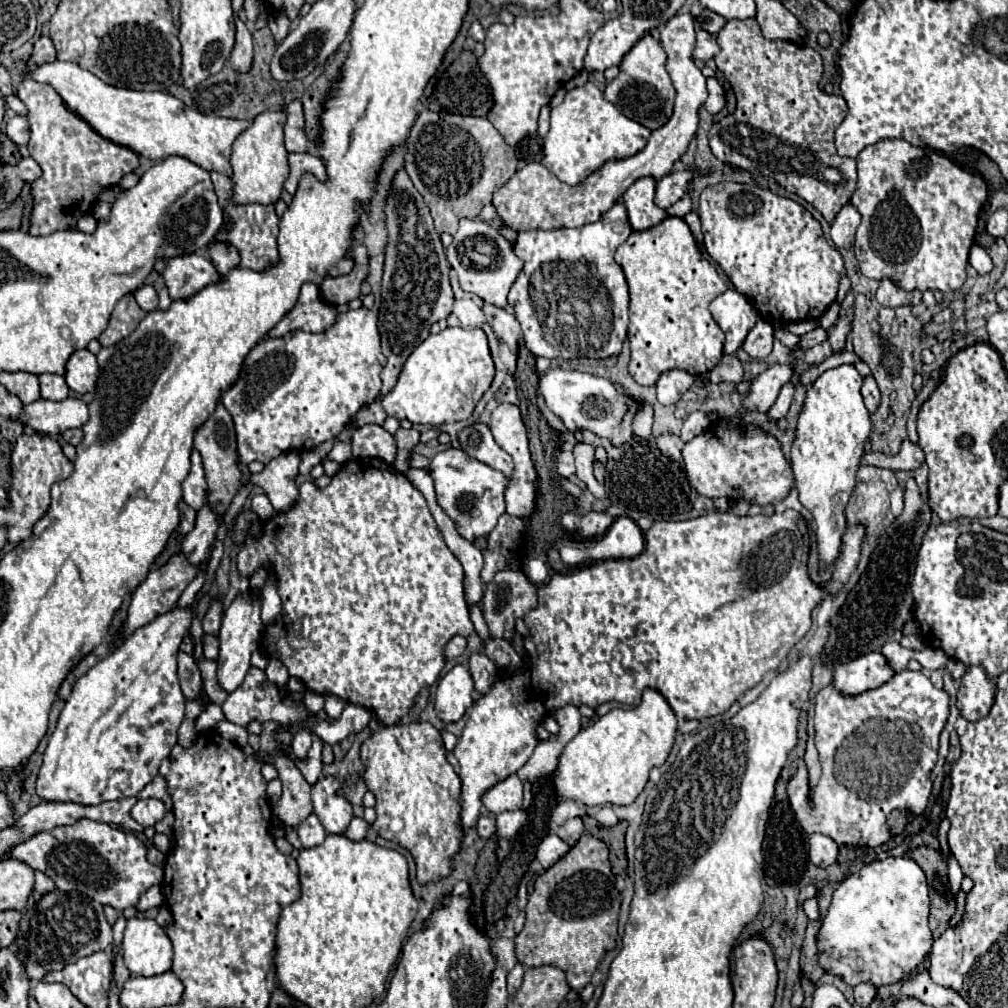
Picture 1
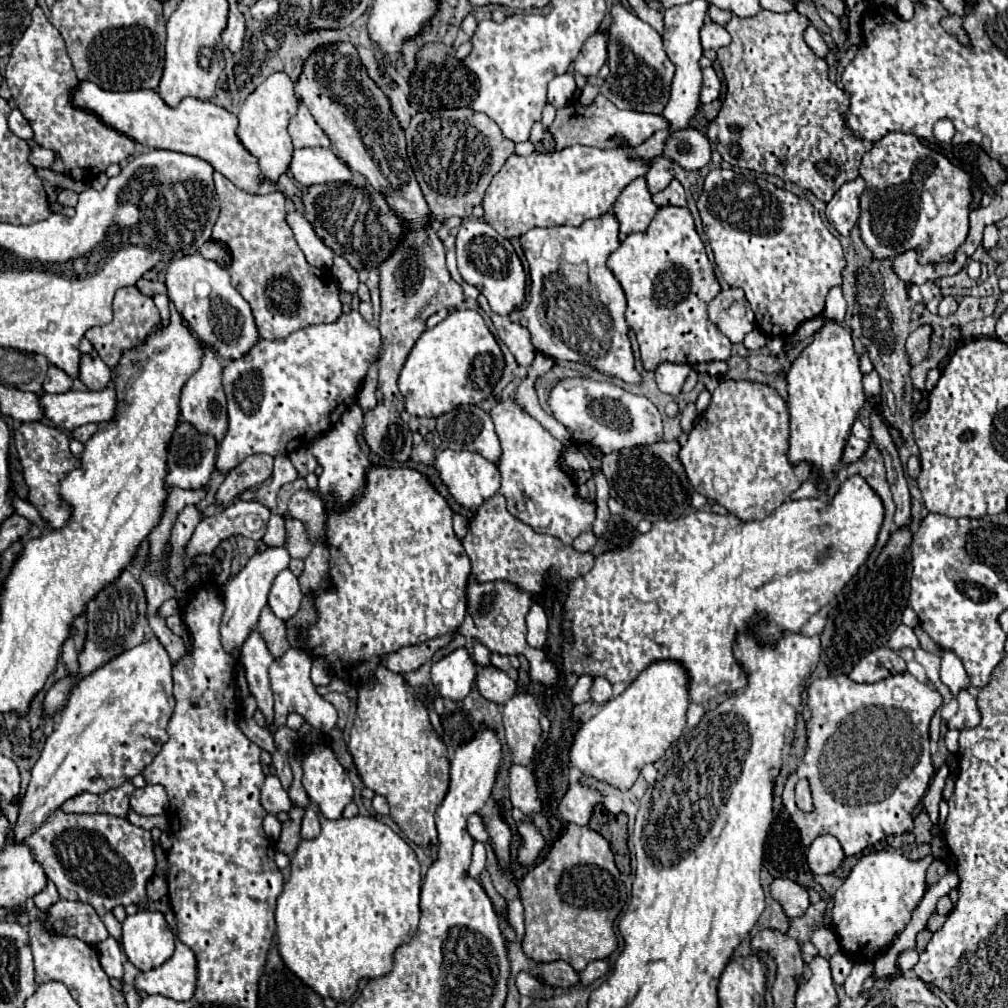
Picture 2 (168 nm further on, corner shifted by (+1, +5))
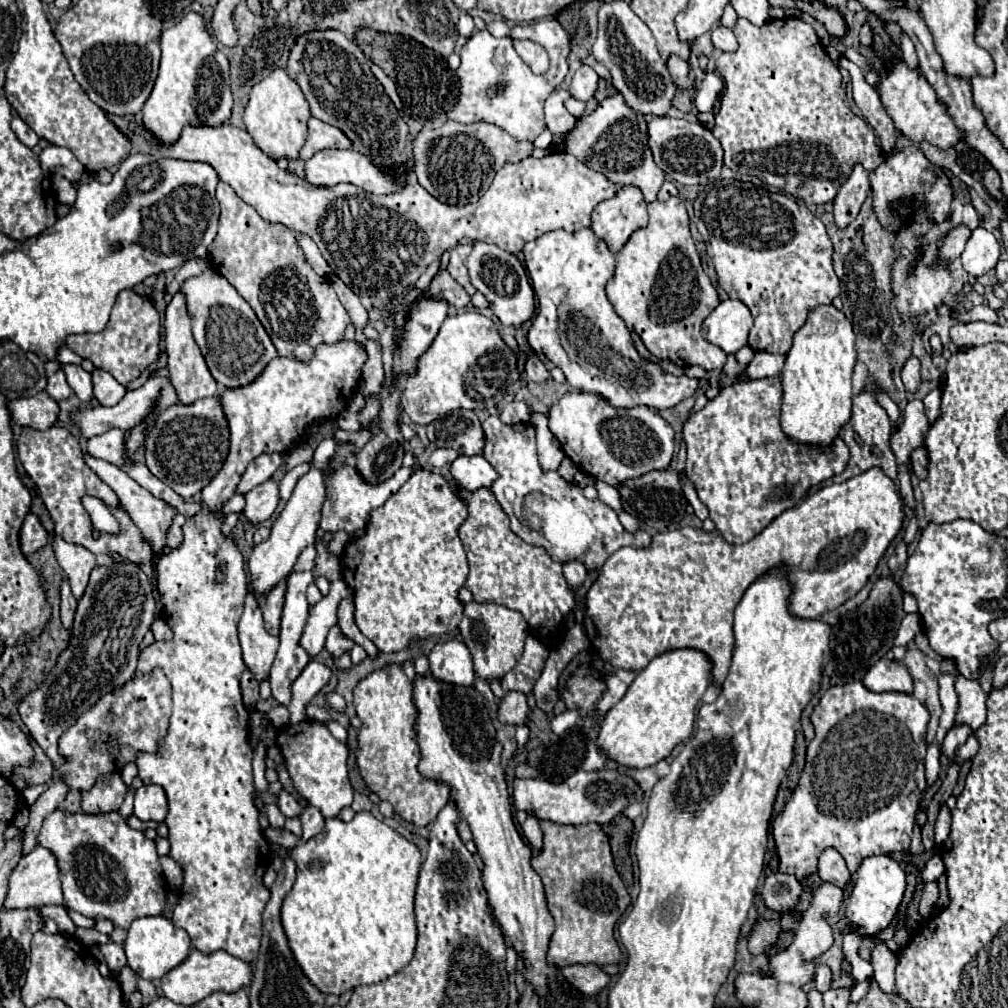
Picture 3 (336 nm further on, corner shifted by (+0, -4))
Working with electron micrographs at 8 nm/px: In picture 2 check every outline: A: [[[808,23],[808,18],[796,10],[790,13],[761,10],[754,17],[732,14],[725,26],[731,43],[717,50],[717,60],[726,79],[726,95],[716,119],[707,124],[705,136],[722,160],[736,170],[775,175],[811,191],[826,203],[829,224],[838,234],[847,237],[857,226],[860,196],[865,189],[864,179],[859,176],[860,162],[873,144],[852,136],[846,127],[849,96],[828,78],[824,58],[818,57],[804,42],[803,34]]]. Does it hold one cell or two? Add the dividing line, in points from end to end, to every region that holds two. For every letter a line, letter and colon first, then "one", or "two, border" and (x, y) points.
A: two, border (858, 176), (846, 182), (826, 204)

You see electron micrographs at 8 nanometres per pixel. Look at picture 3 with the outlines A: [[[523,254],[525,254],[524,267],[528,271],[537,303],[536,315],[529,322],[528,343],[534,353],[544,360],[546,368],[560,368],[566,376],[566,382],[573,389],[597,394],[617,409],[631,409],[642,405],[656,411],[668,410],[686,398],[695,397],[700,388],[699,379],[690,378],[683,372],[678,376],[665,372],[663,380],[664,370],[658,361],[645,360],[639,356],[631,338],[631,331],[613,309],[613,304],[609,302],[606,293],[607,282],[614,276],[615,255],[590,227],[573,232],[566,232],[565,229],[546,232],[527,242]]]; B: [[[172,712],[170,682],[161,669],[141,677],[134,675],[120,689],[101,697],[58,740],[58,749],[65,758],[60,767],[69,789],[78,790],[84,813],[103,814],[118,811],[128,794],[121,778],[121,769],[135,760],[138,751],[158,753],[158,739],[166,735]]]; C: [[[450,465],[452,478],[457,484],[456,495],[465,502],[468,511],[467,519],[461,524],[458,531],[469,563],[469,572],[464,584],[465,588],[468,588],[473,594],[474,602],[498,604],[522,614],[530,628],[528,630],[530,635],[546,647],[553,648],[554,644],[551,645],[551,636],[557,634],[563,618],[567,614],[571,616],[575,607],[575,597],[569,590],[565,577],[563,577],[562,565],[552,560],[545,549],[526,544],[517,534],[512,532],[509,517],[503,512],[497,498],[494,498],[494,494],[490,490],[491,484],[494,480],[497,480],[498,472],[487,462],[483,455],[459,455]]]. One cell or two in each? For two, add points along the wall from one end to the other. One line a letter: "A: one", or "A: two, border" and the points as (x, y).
A: one
B: two, border (119, 773), (117, 771), (103, 773), (87, 789), (79, 792)
C: two, border (457, 487), (462, 486), (469, 490), (482, 486), (489, 488)

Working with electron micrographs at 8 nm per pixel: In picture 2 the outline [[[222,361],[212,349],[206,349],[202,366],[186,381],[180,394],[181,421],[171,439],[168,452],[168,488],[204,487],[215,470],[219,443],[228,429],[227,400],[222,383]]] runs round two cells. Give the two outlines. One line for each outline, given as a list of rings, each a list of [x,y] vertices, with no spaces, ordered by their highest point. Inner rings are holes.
[[[206,349],[202,366],[186,381],[180,394],[180,417],[202,434],[214,437],[216,443],[222,442],[228,429],[227,400],[222,383],[222,361],[212,349]]]
[[[181,420],[172,436],[169,447],[167,487],[198,489],[207,485],[215,470],[218,447],[219,444],[216,443],[214,437],[200,433],[193,429],[192,425]]]

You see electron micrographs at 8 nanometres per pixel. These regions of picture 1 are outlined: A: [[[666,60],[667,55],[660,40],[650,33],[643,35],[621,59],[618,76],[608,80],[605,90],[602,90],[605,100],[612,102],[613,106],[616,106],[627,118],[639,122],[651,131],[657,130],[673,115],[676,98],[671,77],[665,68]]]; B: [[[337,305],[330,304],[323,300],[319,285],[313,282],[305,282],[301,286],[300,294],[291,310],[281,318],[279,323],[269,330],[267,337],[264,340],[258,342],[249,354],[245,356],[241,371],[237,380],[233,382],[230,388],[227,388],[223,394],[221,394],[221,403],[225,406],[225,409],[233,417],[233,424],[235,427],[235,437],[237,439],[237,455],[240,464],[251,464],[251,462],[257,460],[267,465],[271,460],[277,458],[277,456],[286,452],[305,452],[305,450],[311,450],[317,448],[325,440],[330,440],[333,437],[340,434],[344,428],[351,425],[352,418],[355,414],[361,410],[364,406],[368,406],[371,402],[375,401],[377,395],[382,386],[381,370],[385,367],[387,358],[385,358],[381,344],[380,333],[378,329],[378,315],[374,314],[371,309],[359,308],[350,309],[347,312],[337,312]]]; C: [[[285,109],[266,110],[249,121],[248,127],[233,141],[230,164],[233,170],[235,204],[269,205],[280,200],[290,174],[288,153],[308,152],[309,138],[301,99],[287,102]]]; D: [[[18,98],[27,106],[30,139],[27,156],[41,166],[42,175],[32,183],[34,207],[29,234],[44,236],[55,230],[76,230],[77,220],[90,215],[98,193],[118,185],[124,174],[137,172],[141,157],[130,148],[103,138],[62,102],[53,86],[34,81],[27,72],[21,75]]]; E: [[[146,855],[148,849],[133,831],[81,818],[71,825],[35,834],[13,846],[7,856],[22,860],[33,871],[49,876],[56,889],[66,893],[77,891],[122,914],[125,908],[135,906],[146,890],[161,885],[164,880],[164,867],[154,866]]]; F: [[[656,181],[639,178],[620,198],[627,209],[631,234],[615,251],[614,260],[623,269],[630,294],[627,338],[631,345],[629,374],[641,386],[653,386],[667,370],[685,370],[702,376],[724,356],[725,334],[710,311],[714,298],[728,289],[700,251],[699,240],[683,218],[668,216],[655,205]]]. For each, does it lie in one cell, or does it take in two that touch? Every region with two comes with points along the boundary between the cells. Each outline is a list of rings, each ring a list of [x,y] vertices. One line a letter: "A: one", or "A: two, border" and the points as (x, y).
A: one
B: two, border (339, 313), (333, 323), (323, 331), (309, 332), (296, 329), (280, 337), (267, 337)
C: two, border (285, 108), (283, 142), (284, 148), (288, 152)
D: one
E: one
F: two, border (667, 215), (646, 229), (632, 231)

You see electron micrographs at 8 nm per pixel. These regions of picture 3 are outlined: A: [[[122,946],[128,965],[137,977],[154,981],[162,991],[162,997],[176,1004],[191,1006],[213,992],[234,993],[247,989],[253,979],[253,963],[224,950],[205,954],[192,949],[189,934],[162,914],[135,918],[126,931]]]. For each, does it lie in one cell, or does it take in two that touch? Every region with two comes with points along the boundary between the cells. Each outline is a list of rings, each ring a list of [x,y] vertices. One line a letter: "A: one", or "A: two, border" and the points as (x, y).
A: two, border (192, 949), (181, 963), (167, 971), (155, 982)

